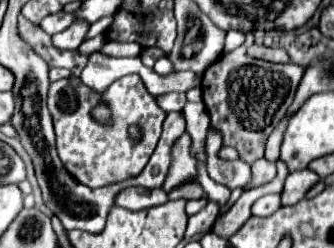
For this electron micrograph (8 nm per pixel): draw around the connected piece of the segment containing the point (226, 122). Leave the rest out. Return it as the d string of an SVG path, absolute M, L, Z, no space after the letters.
M246 45L224 53L204 71L202 97L210 115L210 125L220 127L224 145L236 147L242 161L252 165L256 159L264 157L266 139L292 105L300 77L304 77L304 67L250 59L246 55Z

